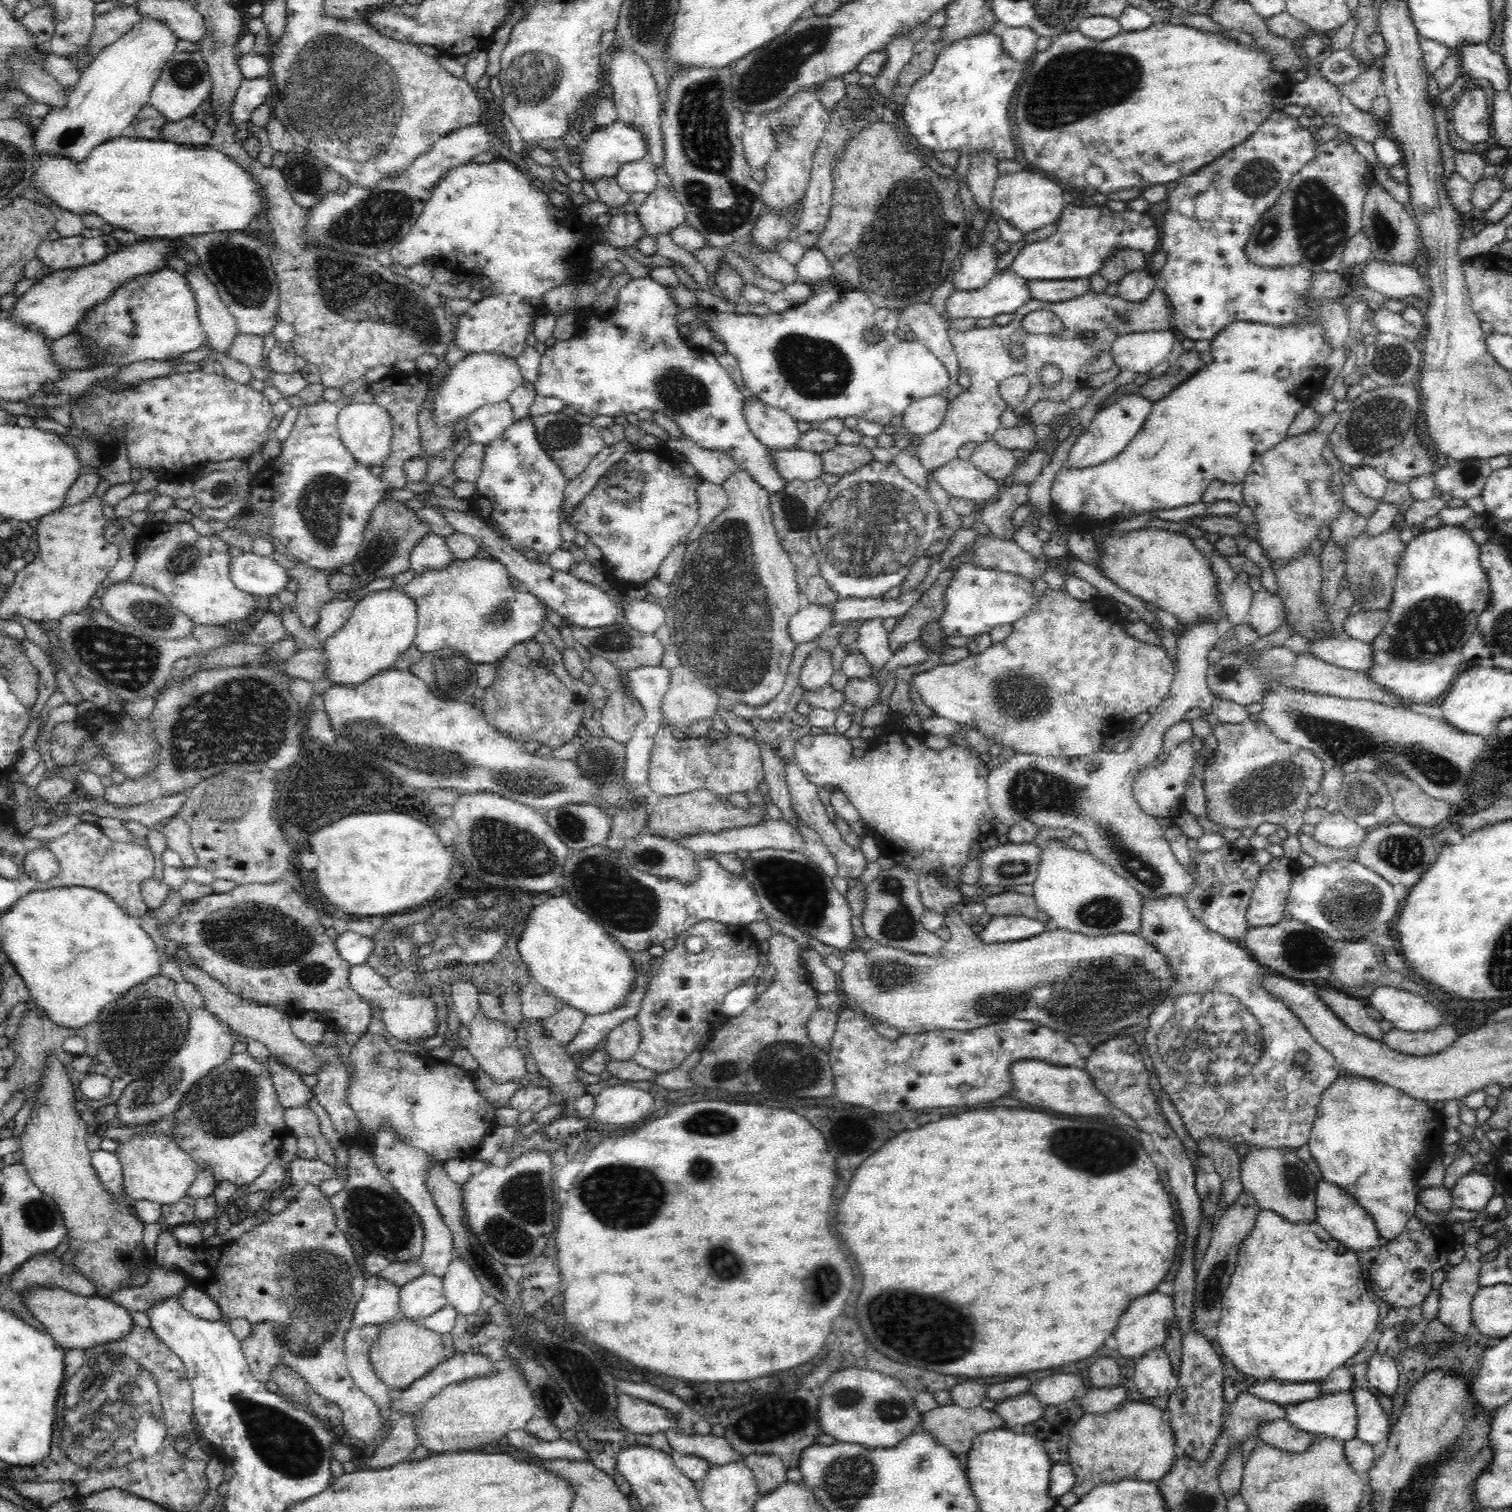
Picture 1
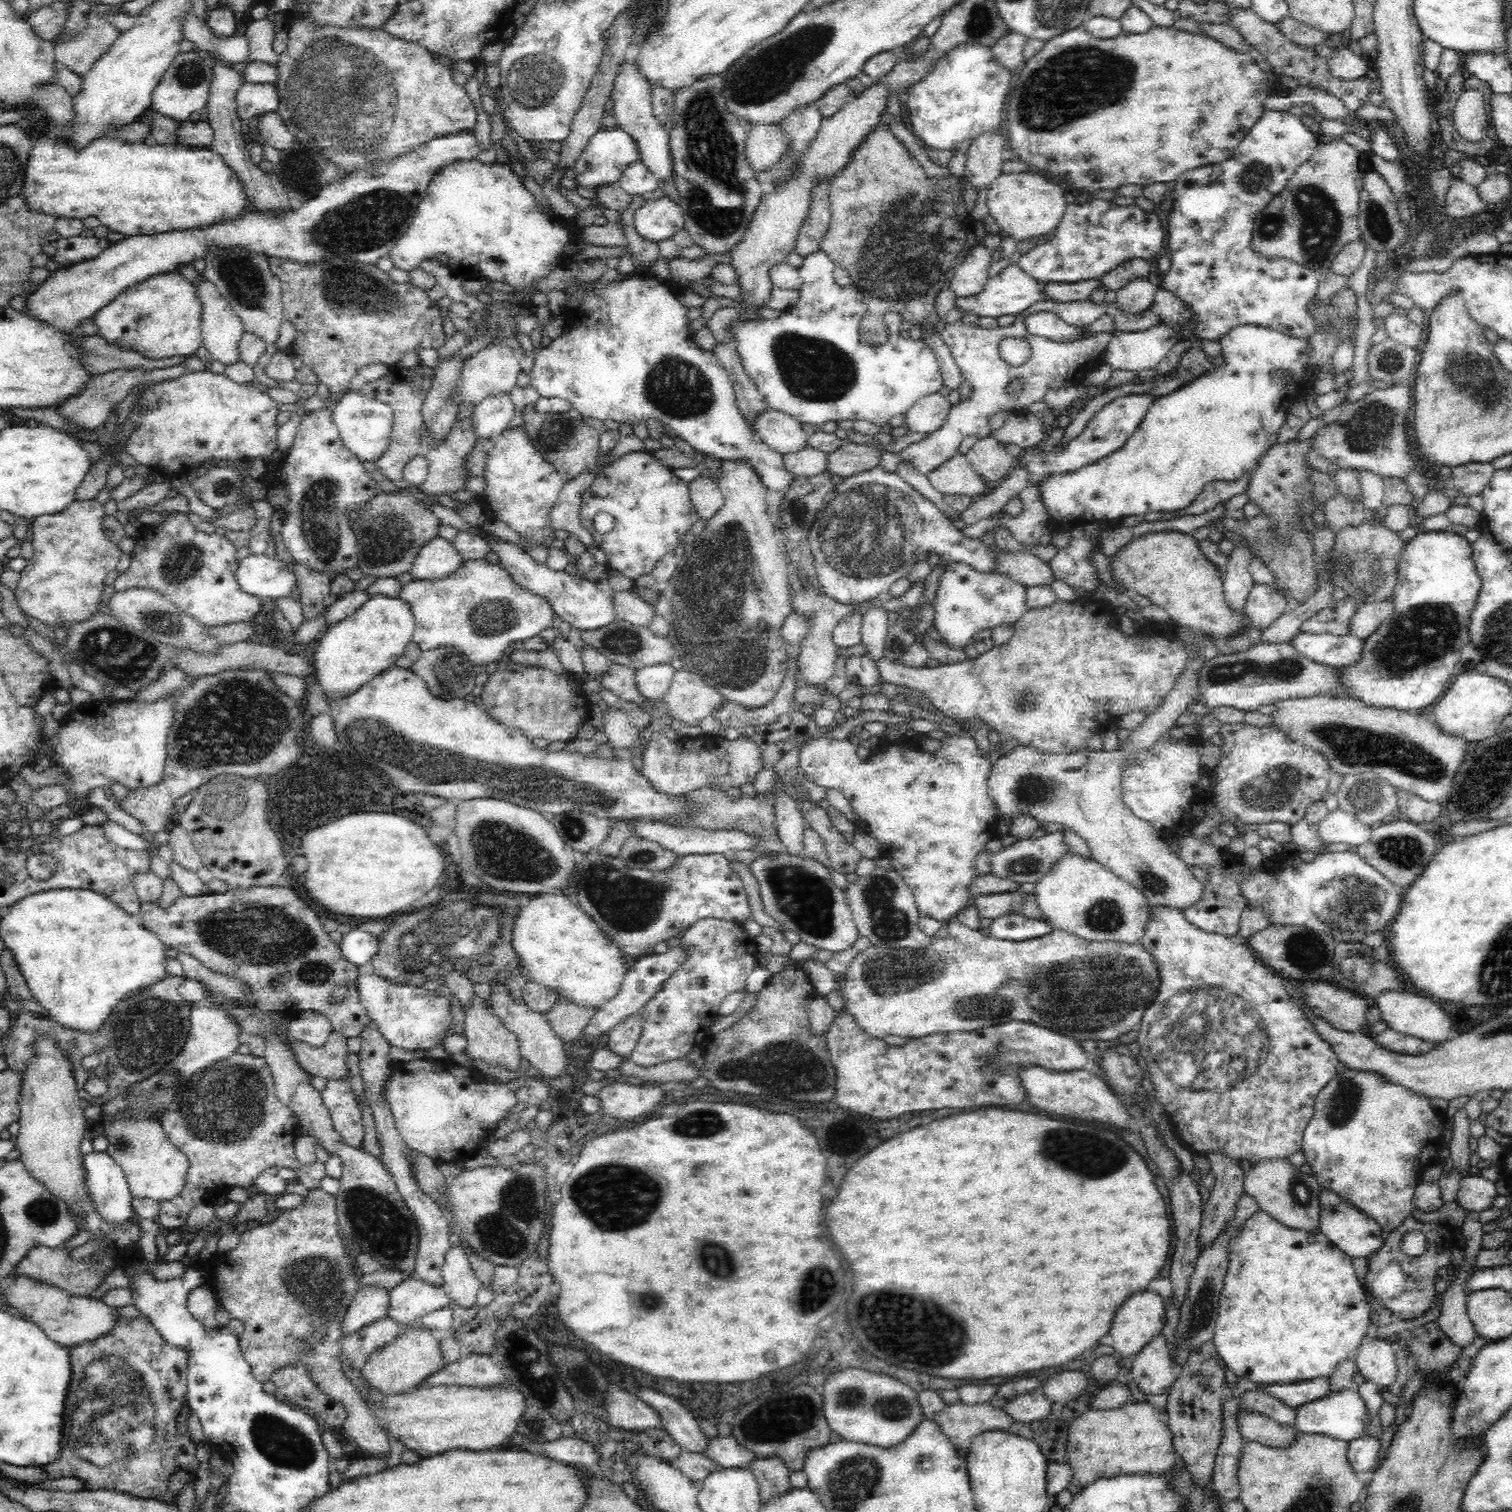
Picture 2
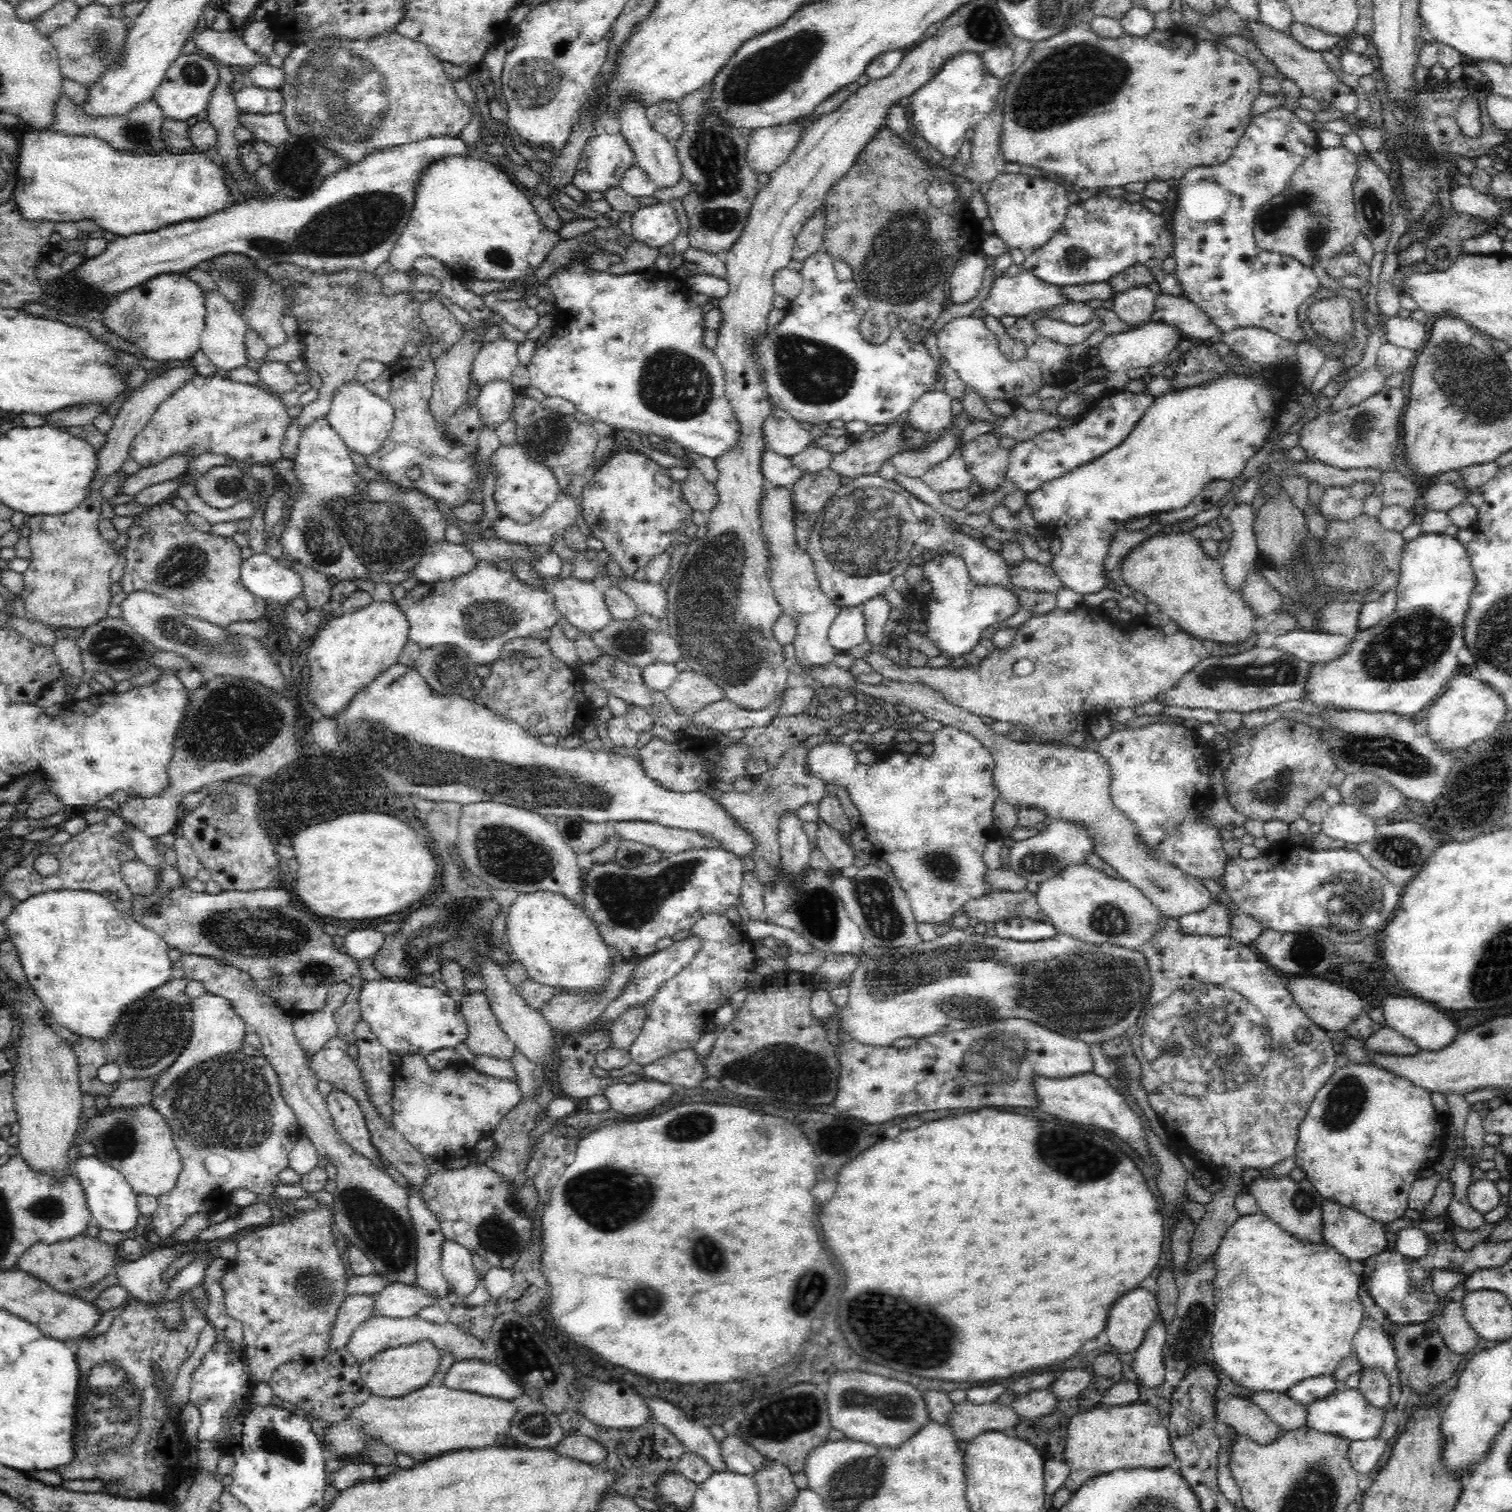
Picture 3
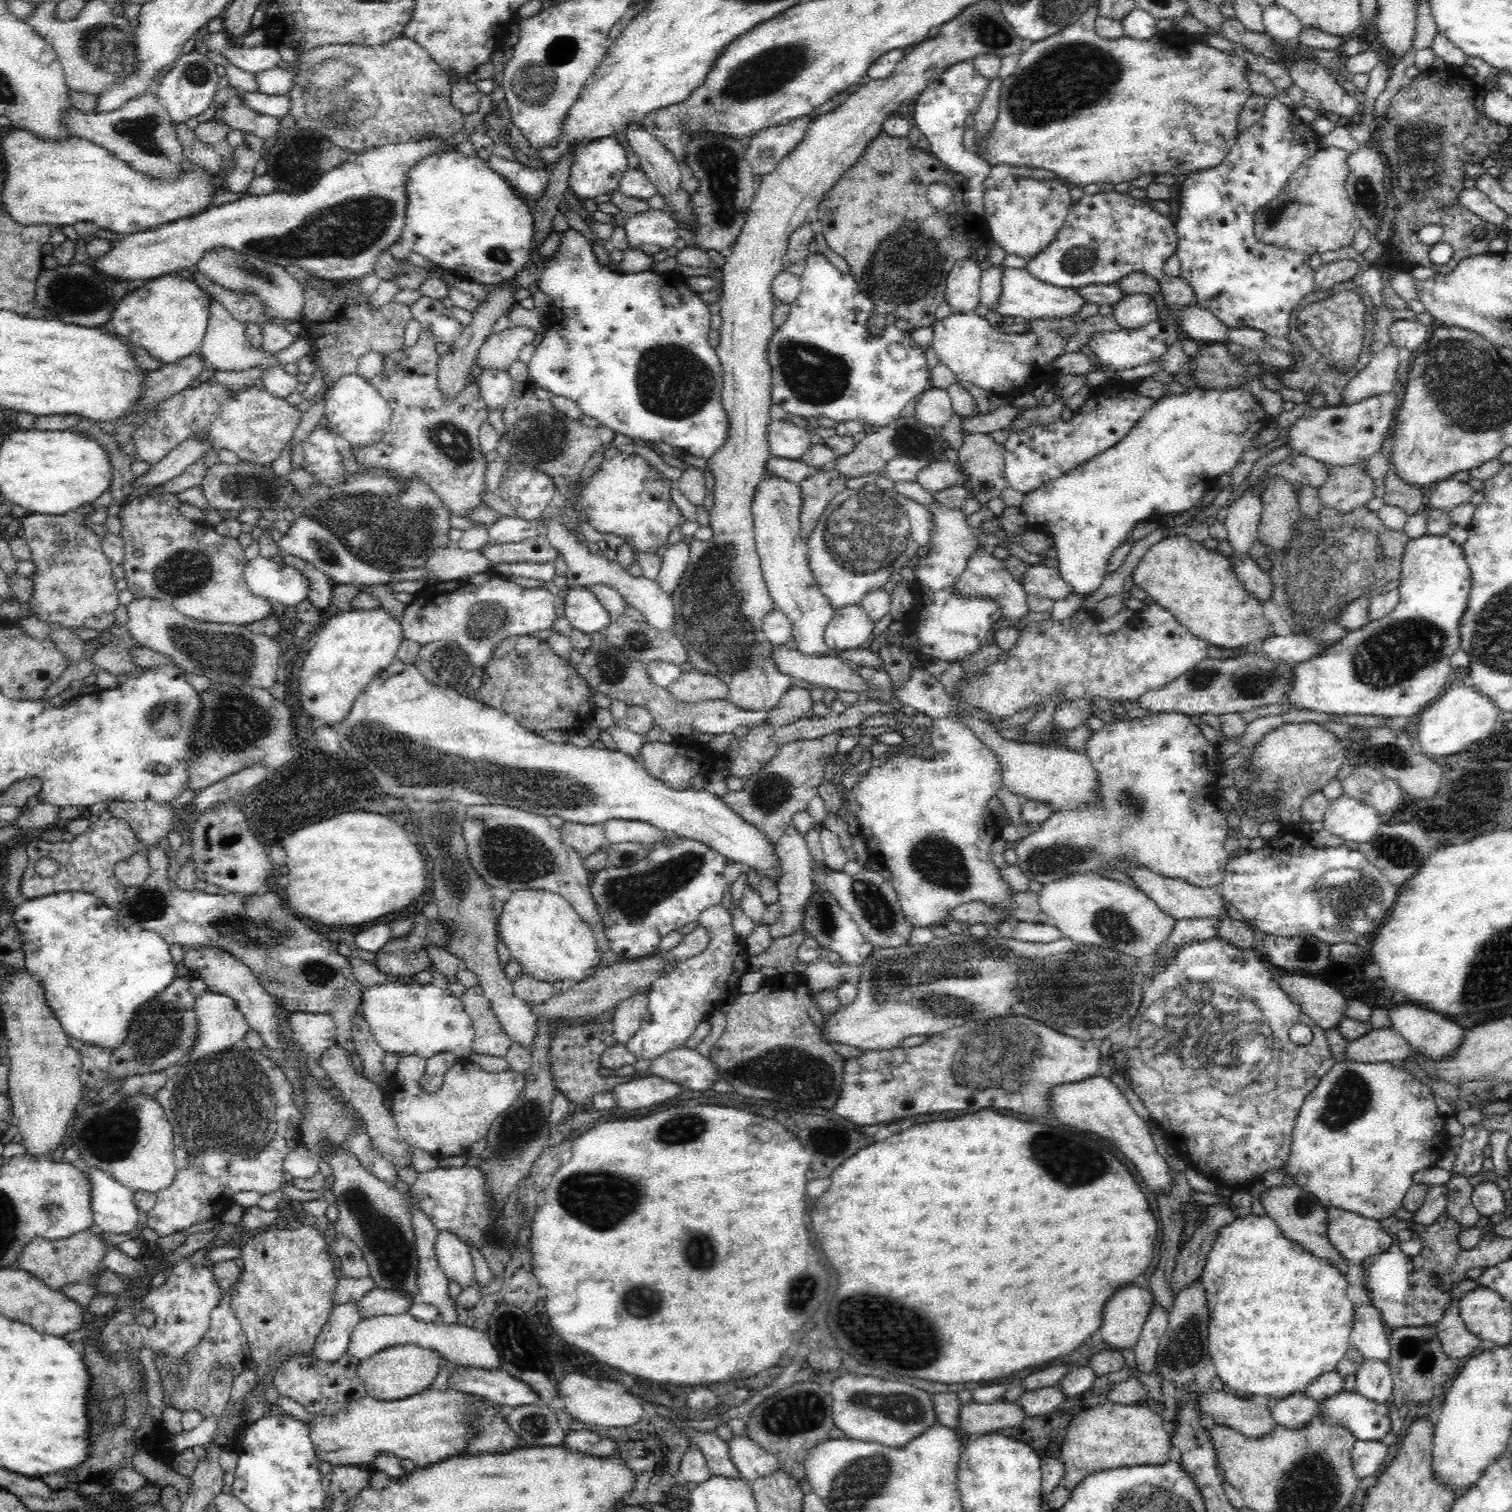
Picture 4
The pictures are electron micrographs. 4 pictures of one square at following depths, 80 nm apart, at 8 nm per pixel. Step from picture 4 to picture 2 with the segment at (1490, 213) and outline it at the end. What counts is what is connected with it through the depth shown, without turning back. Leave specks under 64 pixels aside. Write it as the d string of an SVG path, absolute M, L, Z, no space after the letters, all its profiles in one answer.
M1452 176L1445 199L1445 216L1460 218L1491 210L1490 205L1480 201L1476 187L1464 182L1458 176Z

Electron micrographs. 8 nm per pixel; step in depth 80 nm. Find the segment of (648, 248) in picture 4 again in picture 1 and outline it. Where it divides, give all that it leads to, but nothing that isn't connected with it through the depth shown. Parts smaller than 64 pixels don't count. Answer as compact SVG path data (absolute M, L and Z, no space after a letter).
M656 186L642 204L634 206L634 209L644 230L653 238L674 230L685 220L684 207L672 186Z

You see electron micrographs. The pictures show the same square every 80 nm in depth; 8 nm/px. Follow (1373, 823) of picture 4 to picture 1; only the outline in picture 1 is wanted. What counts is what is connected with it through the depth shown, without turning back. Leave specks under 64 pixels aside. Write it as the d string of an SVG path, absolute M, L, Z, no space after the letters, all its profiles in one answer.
M1342 813L1326 815L1314 828L1312 837L1316 843L1332 848L1354 849L1364 840L1367 830L1348 819Z

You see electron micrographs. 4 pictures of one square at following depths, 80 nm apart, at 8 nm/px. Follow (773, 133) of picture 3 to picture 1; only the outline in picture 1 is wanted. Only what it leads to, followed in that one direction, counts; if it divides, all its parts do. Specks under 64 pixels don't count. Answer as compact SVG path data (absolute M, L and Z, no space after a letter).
M768 125L746 126L742 132L743 153L747 163L752 169L763 168L766 160L770 158L774 139L772 139L772 129Z

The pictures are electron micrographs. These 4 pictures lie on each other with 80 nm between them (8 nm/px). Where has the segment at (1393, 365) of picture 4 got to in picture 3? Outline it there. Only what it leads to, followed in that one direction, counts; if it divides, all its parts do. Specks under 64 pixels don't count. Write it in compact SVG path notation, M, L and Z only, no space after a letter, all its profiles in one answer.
M1373 364L1365 372L1348 381L1340 393L1331 400L1332 411L1339 411L1366 400L1378 390L1382 390L1384 382L1386 375L1382 375L1378 367Z

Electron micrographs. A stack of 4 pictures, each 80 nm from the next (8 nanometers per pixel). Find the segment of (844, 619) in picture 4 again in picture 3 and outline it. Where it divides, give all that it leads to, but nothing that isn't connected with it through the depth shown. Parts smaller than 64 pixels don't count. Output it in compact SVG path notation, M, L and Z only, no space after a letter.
M843 607L829 628L829 642L840 652L866 640L862 607Z

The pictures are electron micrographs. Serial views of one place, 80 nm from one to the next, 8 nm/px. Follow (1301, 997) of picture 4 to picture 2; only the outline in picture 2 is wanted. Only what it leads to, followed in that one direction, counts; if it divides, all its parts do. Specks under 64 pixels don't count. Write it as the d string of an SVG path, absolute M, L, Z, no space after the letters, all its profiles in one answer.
M1328 980L1306 981L1302 995L1316 1016L1321 1016L1338 1030L1376 1036L1366 1018L1368 999L1354 989L1339 990Z

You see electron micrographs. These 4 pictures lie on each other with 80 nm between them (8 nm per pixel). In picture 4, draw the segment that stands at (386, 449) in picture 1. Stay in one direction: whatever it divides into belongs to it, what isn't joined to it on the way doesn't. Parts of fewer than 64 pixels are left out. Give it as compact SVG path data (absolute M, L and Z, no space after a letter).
M357 373L339 377L328 389L324 399L325 418L330 428L351 447L368 448L369 445L375 445L389 431L392 409L386 399Z

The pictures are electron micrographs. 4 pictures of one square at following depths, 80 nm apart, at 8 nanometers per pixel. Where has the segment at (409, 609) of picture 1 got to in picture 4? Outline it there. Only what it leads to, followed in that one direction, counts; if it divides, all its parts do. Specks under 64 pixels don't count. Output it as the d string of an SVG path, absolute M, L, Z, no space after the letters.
M381 606L345 611L321 625L318 642L303 660L302 672L296 675L299 675L304 710L333 726L348 716L356 696L397 659L398 647L404 638L401 621Z

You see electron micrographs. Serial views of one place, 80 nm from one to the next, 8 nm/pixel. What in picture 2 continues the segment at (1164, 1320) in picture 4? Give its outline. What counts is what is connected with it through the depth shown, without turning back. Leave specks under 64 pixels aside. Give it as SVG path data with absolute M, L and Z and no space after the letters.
M1163 1335L1153 1337L1132 1361L1132 1387L1138 1397L1162 1394L1175 1381L1172 1375L1172 1359Z

